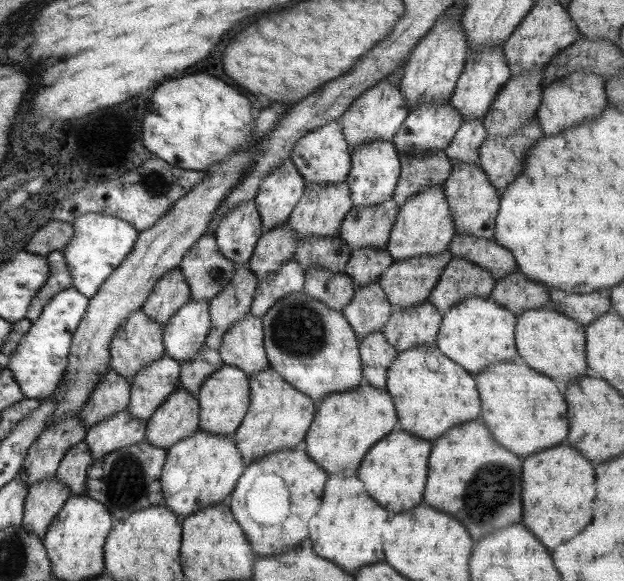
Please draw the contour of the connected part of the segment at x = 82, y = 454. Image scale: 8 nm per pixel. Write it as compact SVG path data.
M84 441L67 448L57 466L56 476L59 482L63 482L69 488L71 496L85 493L87 468L92 461L89 448Z

